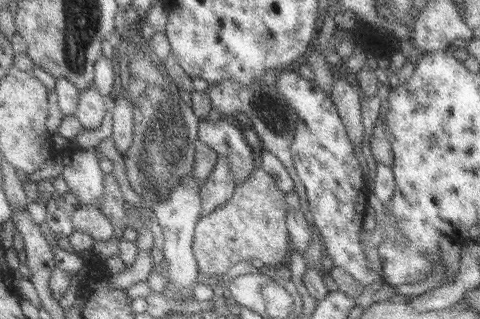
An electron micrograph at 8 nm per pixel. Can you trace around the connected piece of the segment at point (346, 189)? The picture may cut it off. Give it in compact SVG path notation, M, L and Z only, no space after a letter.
M292 67L292 70L286 70L285 72L277 72L276 78L277 81L275 83L275 86L277 89L277 94L283 97L283 100L292 108L292 112L294 112L296 116L294 133L292 134L292 139L290 142L291 159L295 174L298 177L299 182L301 182L301 184L303 184L305 188L309 214L311 214L311 218L313 218L313 220L311 220L311 224L313 224L313 226L317 228L317 232L319 232L319 234L321 235L321 240L323 240L325 252L322 252L321 250L320 254L326 253L327 256L331 259L331 262L333 262L333 266L339 266L339 268L343 268L343 270L347 274L349 274L349 276L351 276L351 278L353 278L355 282L358 282L363 288L372 285L374 282L381 281L381 273L374 273L373 271L369 271L369 269L367 269L365 255L363 254L363 245L360 242L361 237L359 237L359 232L361 232L361 222L365 215L365 206L367 206L367 203L370 199L369 191L365 184L366 182L363 181L363 175L361 175L362 169L360 162L356 158L357 153L355 153L353 145L349 142L349 139L345 134L343 123L341 122L341 119L337 114L333 101L329 97L329 92L326 92L320 86L317 86L313 80L307 81L306 79L303 79L299 75L297 68Z

